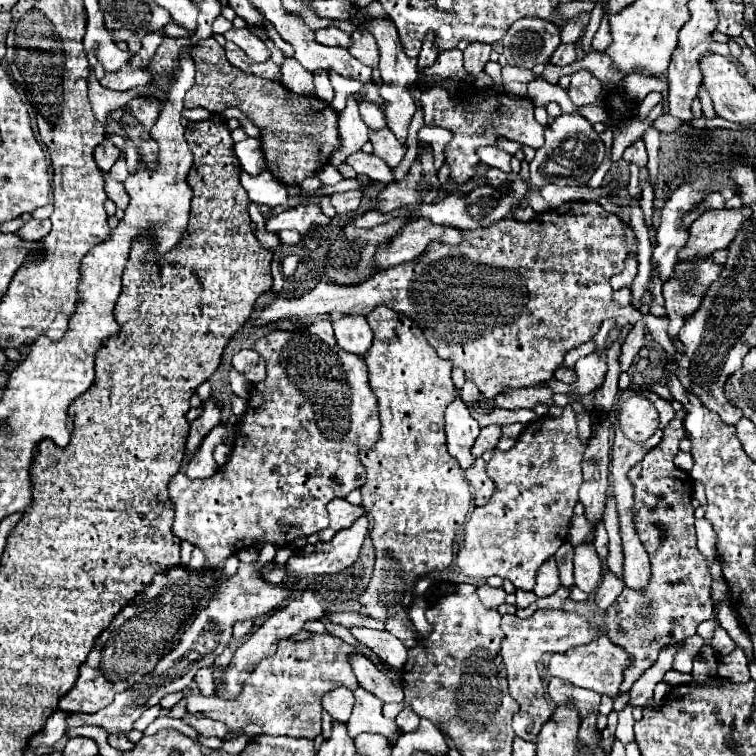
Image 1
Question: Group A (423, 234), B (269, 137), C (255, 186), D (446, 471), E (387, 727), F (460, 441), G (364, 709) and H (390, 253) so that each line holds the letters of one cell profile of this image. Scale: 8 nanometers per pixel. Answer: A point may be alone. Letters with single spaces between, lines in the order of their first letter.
A H
B
C
D
E G
F

